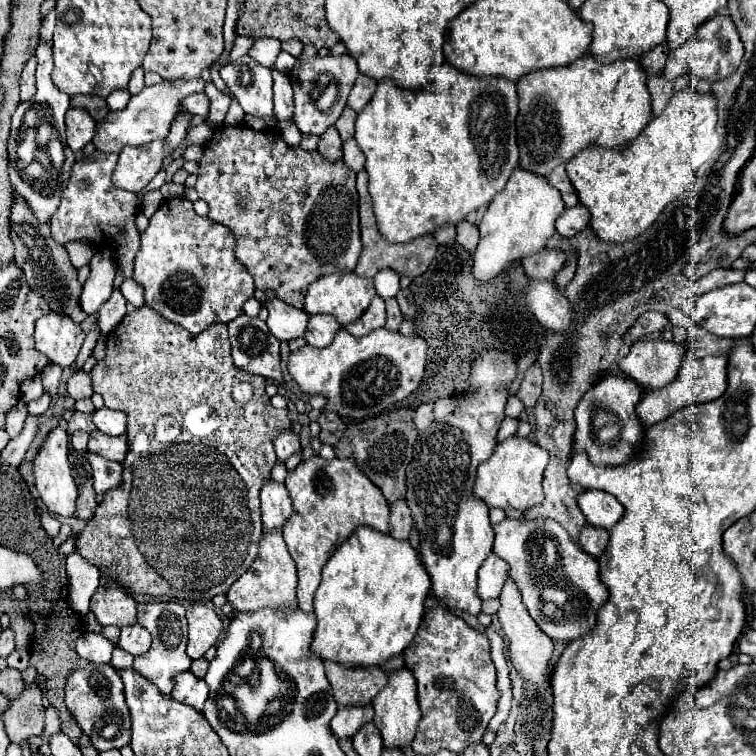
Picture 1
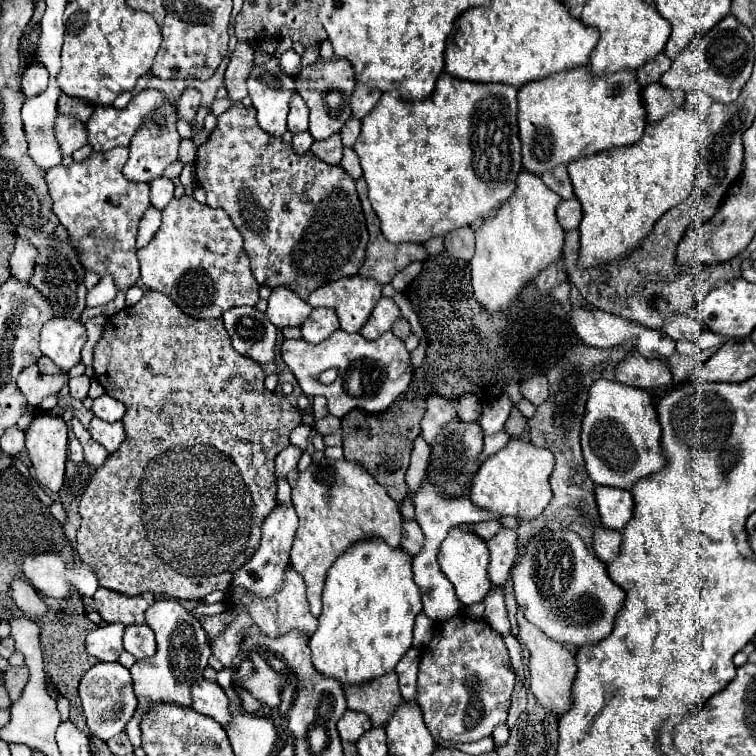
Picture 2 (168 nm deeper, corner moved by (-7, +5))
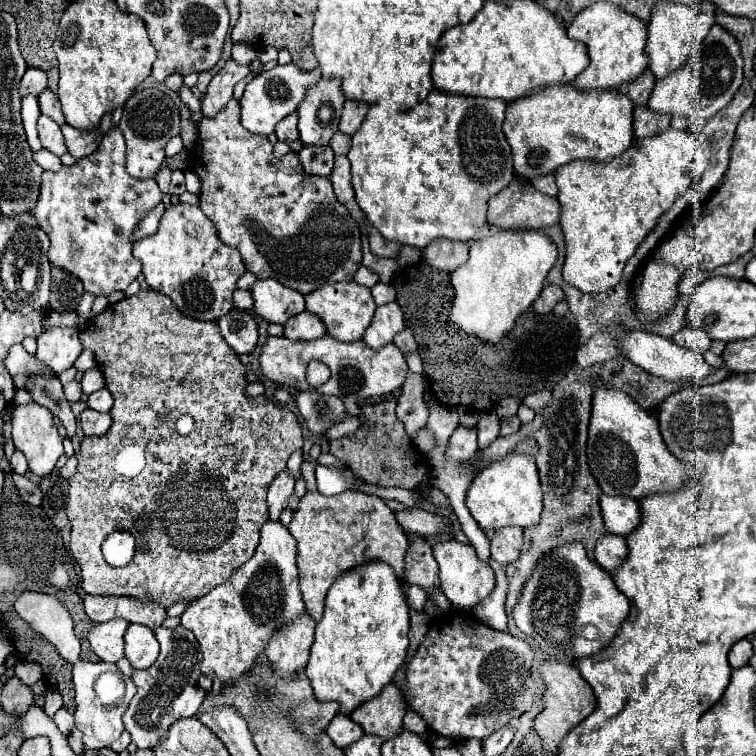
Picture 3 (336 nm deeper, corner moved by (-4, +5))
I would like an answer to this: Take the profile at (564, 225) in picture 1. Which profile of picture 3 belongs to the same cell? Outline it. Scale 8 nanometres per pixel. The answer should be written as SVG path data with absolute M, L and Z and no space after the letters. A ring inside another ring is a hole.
M517 179L489 201L489 211L487 211L487 221L491 225L497 225L499 229L523 229L523 227L543 229L559 225L559 219L561 219L561 205L557 197L541 195L529 185L519 185Z

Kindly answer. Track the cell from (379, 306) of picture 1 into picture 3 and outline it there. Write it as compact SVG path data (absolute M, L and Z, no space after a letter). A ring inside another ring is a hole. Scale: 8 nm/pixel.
M387 303L387 305L379 305L371 325L367 327L363 341L371 347L371 349L379 349L387 343L393 341L393 335L397 331L401 331L405 327L405 319L403 319L403 311L397 303Z

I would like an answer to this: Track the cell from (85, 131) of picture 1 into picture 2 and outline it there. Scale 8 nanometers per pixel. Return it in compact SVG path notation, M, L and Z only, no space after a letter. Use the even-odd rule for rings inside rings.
M60 115L54 123L54 135L62 155L72 155L76 149L86 145L86 129L74 117Z

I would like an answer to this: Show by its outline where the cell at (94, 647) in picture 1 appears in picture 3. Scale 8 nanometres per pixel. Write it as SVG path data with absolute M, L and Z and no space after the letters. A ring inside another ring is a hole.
M113 619L95 625L87 635L93 653L101 661L117 663L123 657L123 635L127 627L129 623L125 623L125 619Z

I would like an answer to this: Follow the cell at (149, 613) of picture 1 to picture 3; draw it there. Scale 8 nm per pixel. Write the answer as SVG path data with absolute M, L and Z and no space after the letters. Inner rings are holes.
M161 625L155 629L155 637L161 645L161 653L149 669L133 669L131 679L137 687L137 693L123 715L125 729L139 749L153 749L177 719L193 717L205 697L205 691L197 683L201 677L203 655L193 631L185 629L183 625L175 629Z

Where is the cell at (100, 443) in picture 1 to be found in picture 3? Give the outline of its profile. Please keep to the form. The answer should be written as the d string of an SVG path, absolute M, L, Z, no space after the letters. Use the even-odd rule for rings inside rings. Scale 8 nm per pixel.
M85 409L79 415L79 421L81 421L81 429L87 437L103 437L111 429L111 423L113 423L109 413L97 413L91 409Z

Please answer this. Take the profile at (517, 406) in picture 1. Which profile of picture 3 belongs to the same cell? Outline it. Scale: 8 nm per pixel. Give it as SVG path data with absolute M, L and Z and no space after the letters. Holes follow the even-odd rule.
M495 411L481 413L479 423L477 423L477 431L479 431L479 449L489 447L499 437L499 417L497 417L497 413Z

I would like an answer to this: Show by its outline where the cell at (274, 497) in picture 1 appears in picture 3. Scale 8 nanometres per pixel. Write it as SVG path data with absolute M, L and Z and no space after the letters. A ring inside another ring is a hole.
M267 521L261 527L261 541L253 557L233 571L223 585L215 587L205 597L195 599L181 615L181 625L191 629L201 645L203 675L219 677L223 685L233 683L265 651L269 633L305 613L295 551L295 539L289 529L279 521Z

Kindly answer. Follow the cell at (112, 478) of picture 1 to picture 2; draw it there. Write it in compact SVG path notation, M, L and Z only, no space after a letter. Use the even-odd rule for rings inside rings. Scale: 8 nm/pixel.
M72 417L72 433L80 441L80 445L84 447L86 463L90 463L92 467L100 467L104 463L104 459L108 457L108 451L104 451L104 447L90 437L90 433L84 429L84 425L76 417Z

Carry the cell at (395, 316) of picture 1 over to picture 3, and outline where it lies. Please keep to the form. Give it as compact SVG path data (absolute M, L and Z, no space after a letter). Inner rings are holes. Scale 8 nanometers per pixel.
M405 327L403 331L399 331L393 339L393 343L403 351L403 353L411 353L417 349L417 343L415 343L415 337L413 337L413 331L411 327Z

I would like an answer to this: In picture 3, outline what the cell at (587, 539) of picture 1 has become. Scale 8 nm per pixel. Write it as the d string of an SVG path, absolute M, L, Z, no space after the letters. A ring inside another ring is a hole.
M605 533L599 541L597 541L597 547L595 547L595 559L597 563L613 573L617 565L623 563L623 559L627 557L627 543L623 537L619 535L613 535L613 533Z

